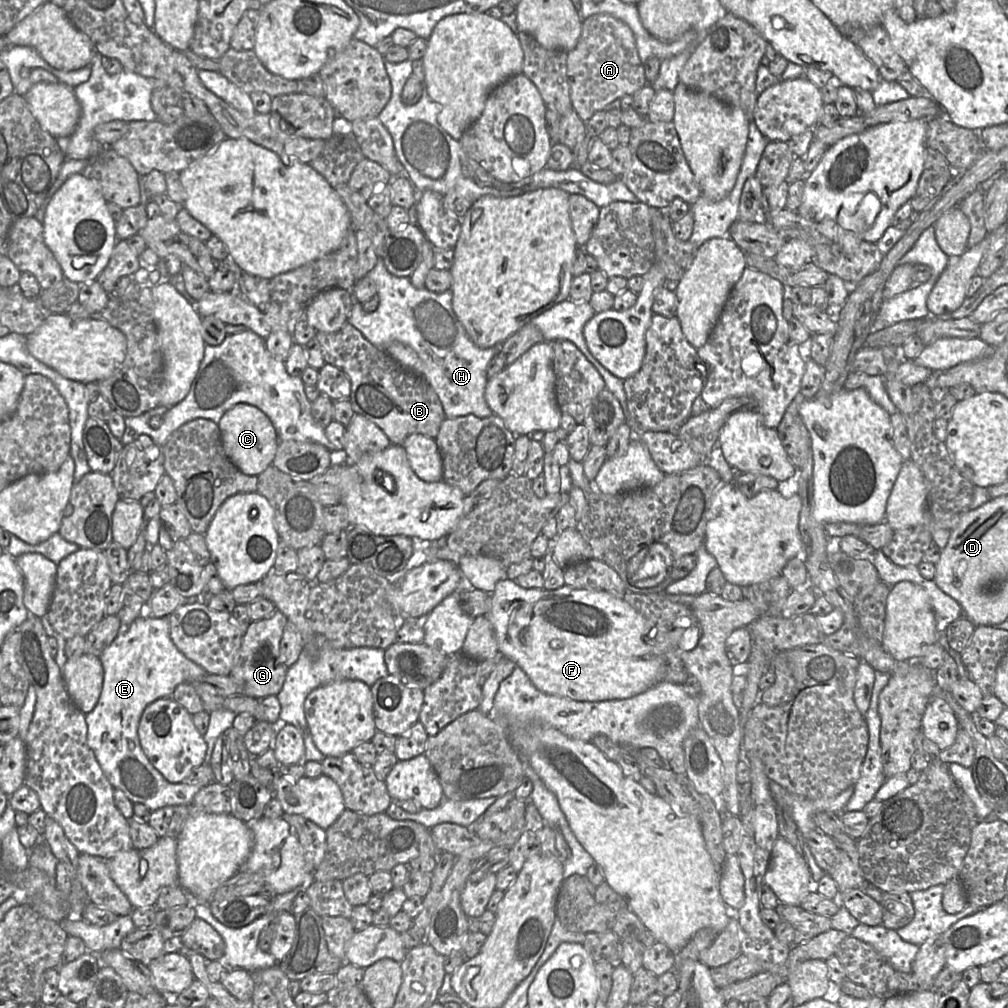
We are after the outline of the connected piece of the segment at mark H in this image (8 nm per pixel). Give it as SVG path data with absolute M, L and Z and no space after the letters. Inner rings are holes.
M378 256L375 266L366 276L370 277L376 283L377 295L379 297L378 307L373 312L366 312L362 308L362 303L354 301L351 294L351 310L347 322L357 328L377 348L384 349L392 341L399 341L413 348L422 361L421 375L436 392L447 418L452 419L469 414L473 414L478 418L491 416L493 413L484 397L487 383L486 368L489 362L500 351L500 345L480 348L471 341L452 309L451 289L443 293L435 293L426 288L415 288L409 277L392 275L385 267L383 258Z

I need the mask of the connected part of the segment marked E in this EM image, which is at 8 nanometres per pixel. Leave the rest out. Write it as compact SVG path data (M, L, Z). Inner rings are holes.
M142 614L129 627L121 625L118 635L99 655L99 659L104 671L102 691L95 708L85 715L85 720L88 746L105 777L113 788L122 790L133 804L144 804L151 812L166 806L191 806L195 795L204 786L168 782L143 752L138 737L138 726L142 713L149 704L161 698L172 698L177 685L190 683L208 673L186 658L175 646L170 637L168 619L155 618L149 614Z

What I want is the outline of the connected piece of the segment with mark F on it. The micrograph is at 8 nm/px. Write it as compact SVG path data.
M505 579L497 583L492 594L491 609L488 614L483 616L486 616L493 626L498 642L499 654L502 655L503 658L512 660L525 672L532 684L545 694L568 697L575 701L588 702L628 699L647 691L665 680L665 670L667 666L666 658L662 652L645 642L645 618L624 599L617 598L607 592L574 589L566 585L555 590L546 590L545 588L525 589L513 580Z

